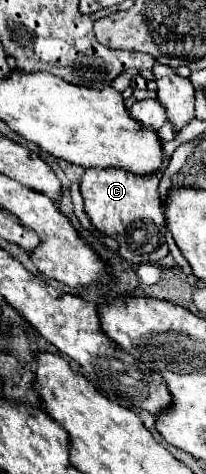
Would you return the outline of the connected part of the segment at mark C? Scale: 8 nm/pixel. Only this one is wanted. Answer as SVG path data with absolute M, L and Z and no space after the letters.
M86 169L80 181L80 193L84 197L84 209L86 215L90 217L94 229L100 233L116 239L120 243L120 255L130 261L130 263L156 263L168 255L168 245L166 239L162 239L164 231L164 213L160 205L160 195L158 195L158 183L160 177L152 175L150 177L136 177L130 175L128 171L122 169Z

